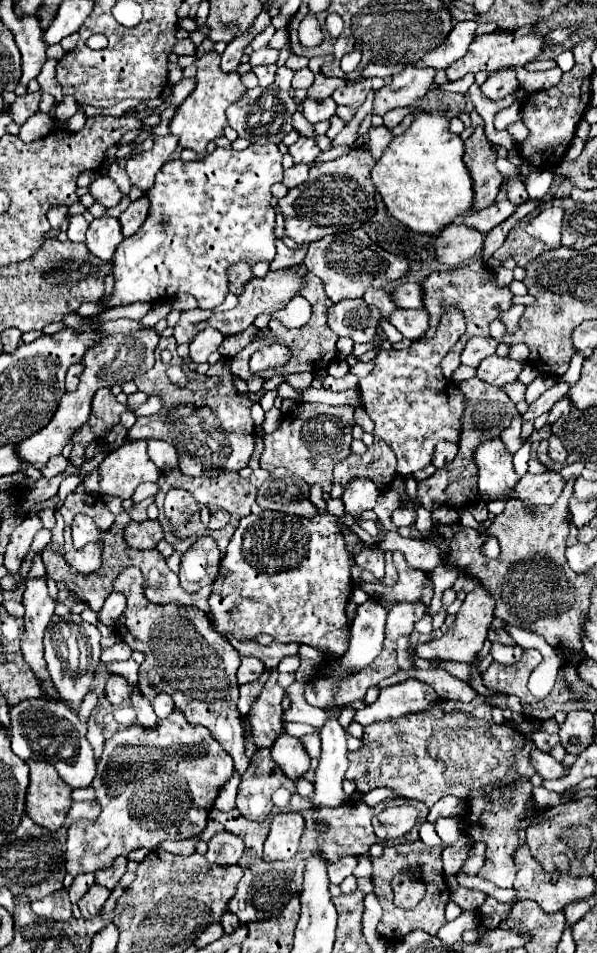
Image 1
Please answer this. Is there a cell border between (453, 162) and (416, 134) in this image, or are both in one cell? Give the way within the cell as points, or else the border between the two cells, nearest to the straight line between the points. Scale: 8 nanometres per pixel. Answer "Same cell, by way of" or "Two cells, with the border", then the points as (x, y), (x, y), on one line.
Same cell, by way of (435, 143)

